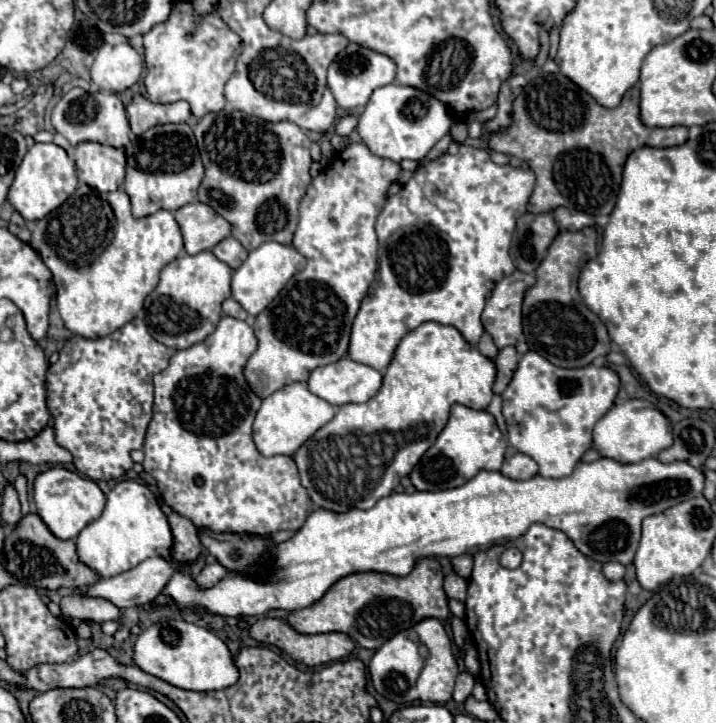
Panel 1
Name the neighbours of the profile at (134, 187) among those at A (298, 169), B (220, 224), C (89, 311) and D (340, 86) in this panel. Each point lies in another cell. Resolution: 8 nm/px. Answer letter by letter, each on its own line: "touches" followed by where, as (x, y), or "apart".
A: touches (201, 161)
B: touches (185, 205)
C: touches (145, 215)
D: apart

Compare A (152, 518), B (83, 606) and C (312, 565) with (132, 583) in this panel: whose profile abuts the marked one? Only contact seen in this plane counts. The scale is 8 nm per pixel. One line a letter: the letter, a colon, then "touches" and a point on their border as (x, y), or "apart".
A: touches (136, 565)
B: touches (103, 598)
C: touches (169, 579)

